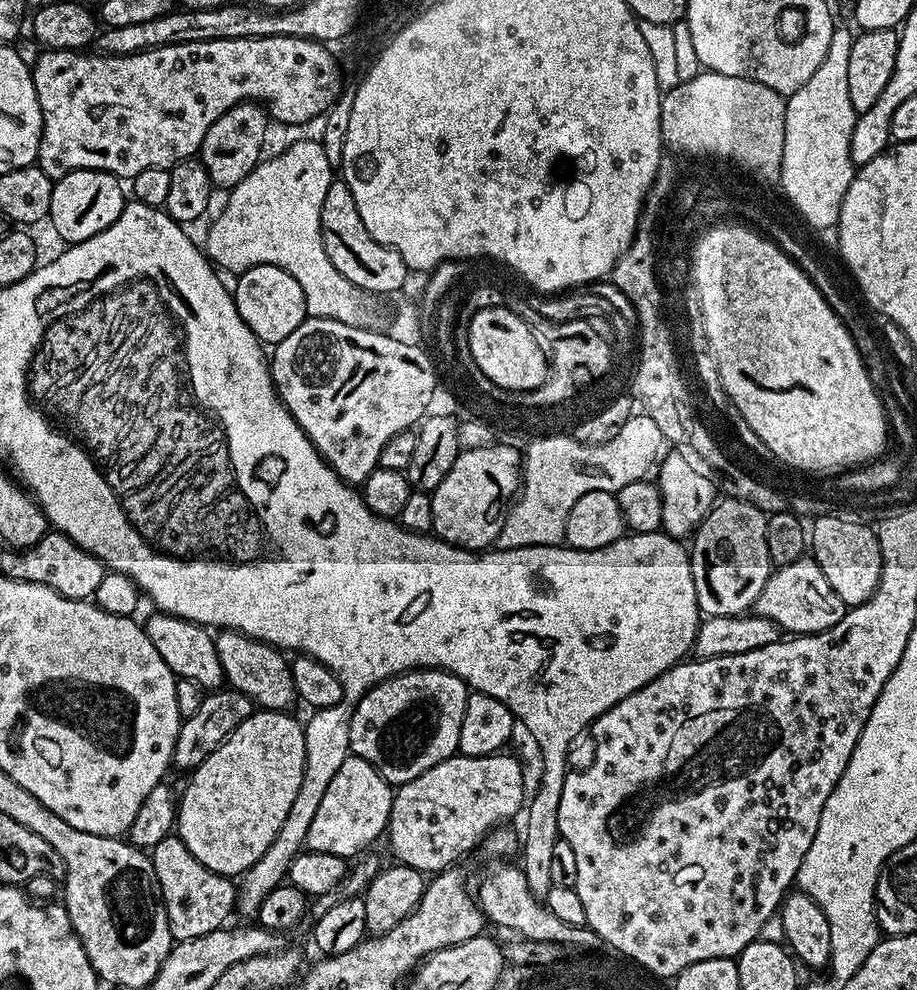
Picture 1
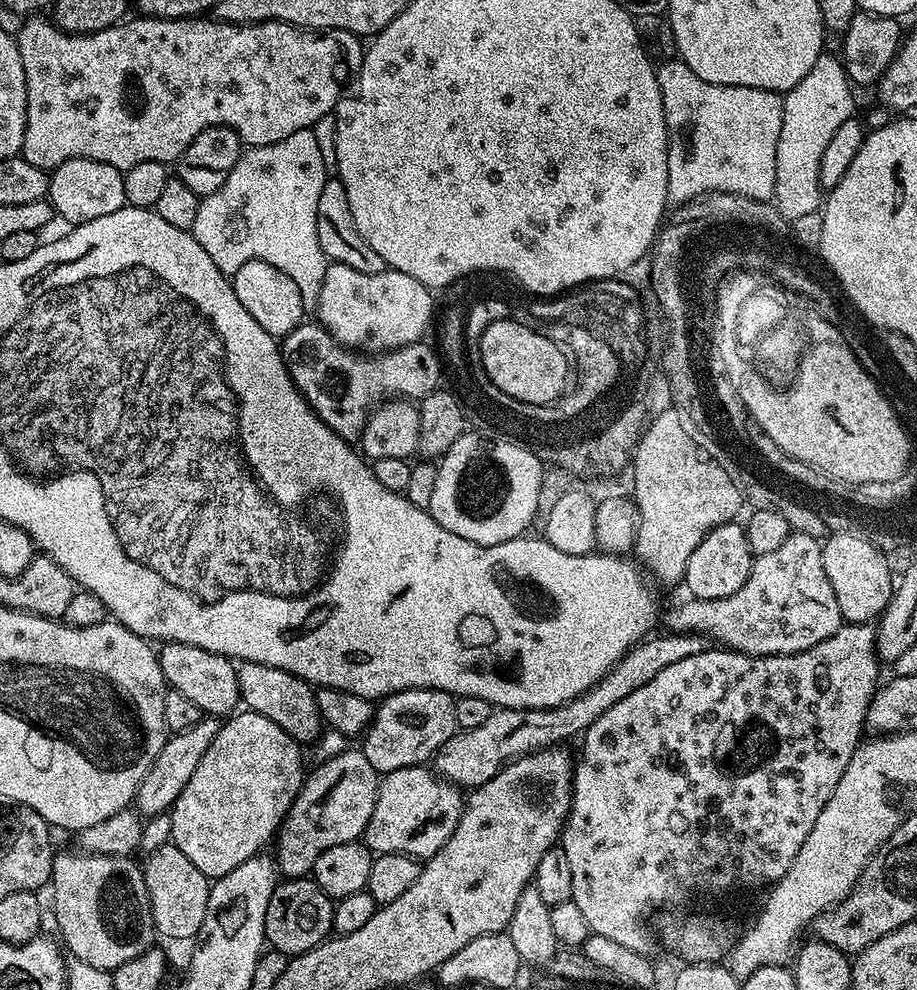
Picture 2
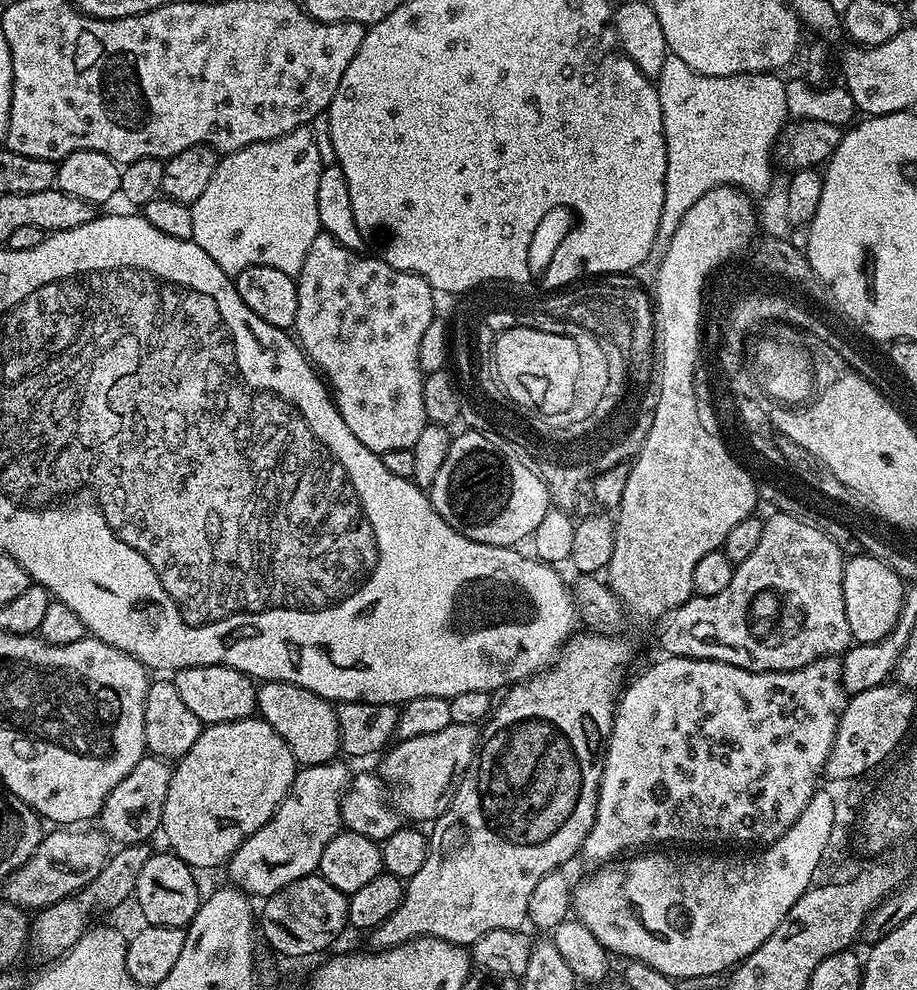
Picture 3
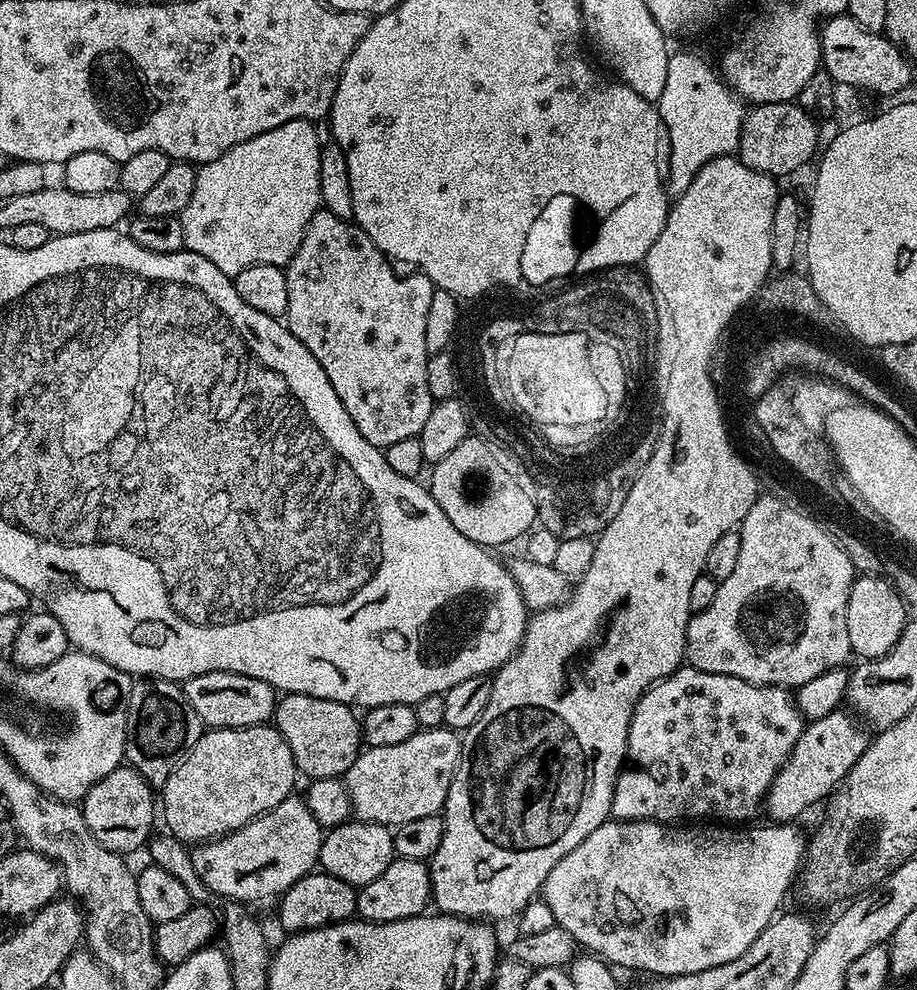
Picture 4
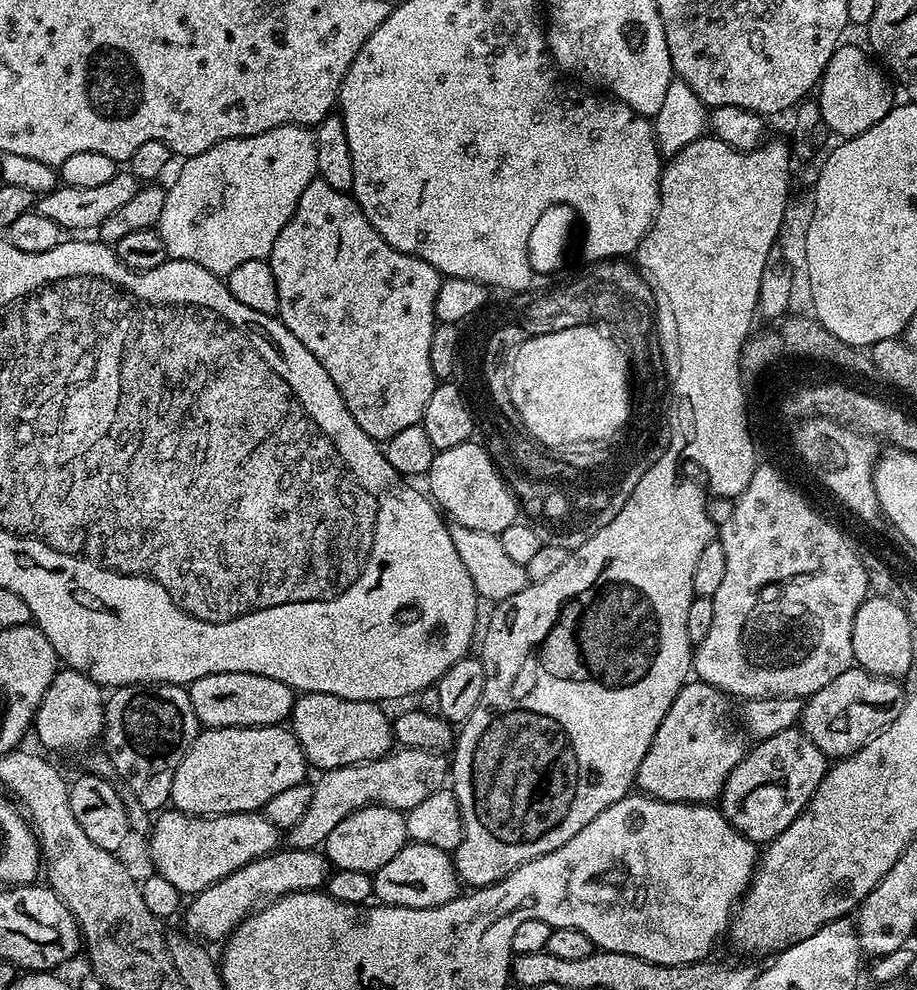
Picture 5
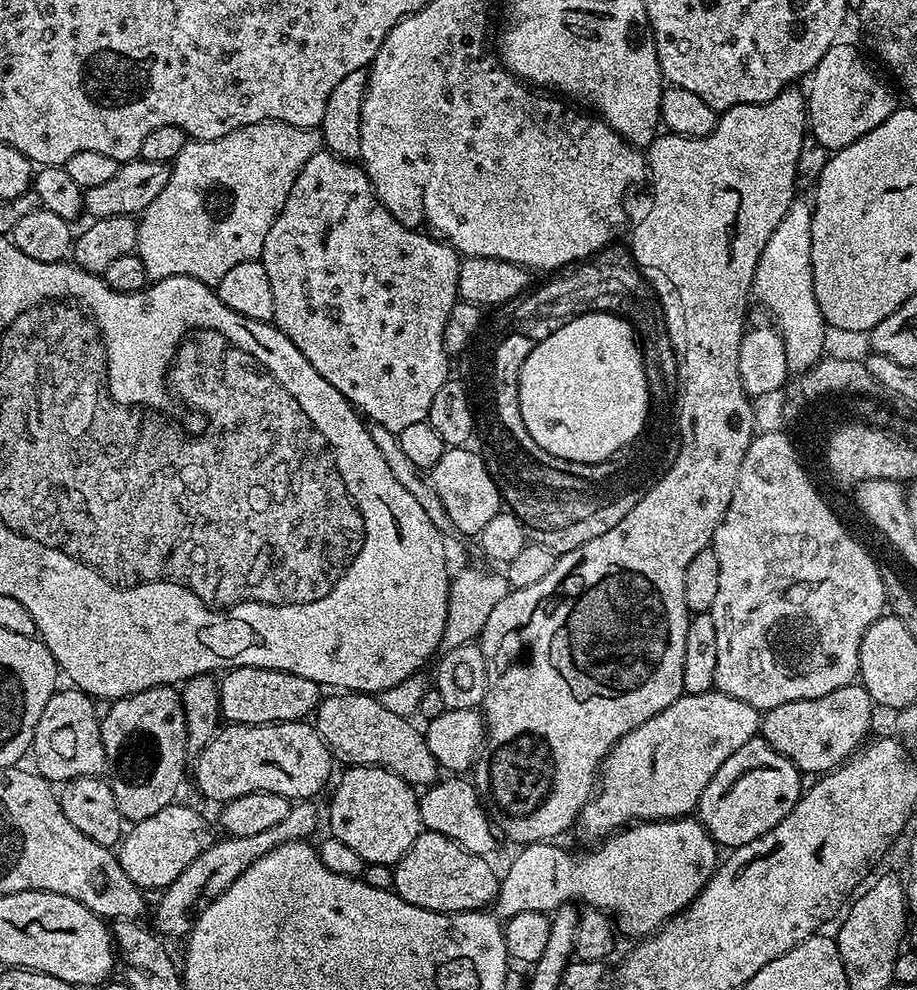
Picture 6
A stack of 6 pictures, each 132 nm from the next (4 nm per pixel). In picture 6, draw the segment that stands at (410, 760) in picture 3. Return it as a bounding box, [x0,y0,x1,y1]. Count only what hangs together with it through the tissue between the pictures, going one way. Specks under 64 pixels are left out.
[151,800,322,938]

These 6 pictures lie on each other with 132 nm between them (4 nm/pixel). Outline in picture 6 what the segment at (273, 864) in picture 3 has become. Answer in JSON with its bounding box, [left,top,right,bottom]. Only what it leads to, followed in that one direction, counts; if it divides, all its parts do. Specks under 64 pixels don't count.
[118,802,214,890]

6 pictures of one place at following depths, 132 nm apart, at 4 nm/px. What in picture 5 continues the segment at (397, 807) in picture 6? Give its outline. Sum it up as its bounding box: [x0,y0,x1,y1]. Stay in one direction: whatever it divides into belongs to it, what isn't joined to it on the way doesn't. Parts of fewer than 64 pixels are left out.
[322,804,409,874]

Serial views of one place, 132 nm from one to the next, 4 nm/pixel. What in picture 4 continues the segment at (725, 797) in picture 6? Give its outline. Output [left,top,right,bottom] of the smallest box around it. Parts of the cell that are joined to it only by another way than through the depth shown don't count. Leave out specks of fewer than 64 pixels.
[762,710,870,822]

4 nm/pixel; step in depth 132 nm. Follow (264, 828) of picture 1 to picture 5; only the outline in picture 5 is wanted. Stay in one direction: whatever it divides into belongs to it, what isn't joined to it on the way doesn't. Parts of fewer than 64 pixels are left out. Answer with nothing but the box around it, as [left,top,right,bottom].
[171,726,310,816]

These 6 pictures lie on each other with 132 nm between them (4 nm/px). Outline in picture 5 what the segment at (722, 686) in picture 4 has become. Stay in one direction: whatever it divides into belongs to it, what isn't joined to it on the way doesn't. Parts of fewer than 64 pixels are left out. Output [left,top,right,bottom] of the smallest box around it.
[635,679,746,804]

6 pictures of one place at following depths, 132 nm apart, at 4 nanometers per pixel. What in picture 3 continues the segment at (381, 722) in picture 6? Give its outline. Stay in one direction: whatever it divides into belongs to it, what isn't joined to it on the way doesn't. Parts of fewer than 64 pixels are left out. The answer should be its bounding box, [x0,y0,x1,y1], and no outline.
[256,680,340,766]

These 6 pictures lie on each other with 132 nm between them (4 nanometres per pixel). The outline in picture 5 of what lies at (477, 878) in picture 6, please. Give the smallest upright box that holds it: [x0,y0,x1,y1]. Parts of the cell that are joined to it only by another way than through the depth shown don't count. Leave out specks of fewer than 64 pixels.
[372,842,462,908]

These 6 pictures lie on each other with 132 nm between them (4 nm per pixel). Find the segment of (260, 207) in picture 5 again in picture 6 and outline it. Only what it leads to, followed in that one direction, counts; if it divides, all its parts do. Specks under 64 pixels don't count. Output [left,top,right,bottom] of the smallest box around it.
[135,120,321,286]

